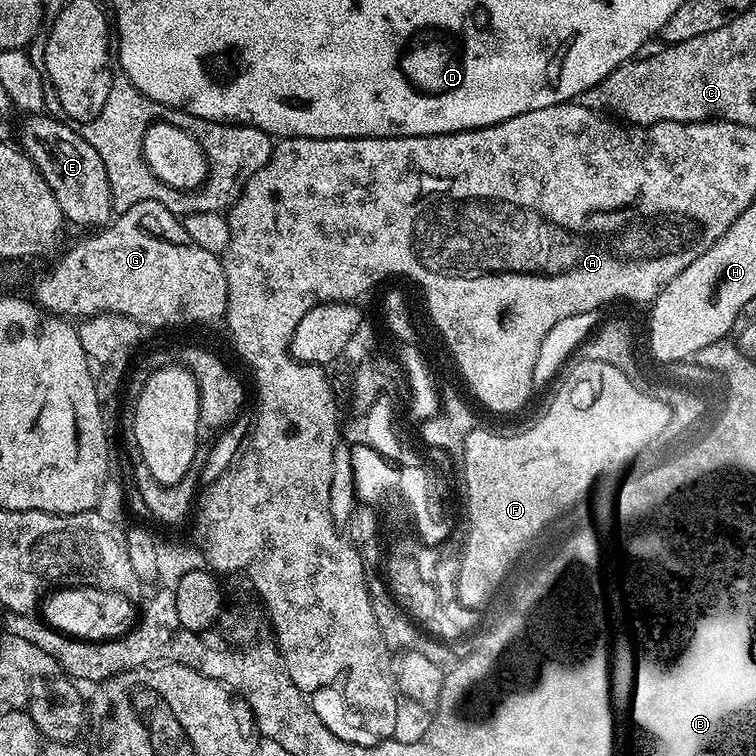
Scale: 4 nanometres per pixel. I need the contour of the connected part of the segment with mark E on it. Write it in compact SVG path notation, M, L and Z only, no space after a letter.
M35 115L27 119L30 121L24 126L30 144L28 154L32 165L40 171L46 186L50 186L69 225L81 224L82 227L92 230L107 225L113 219L114 209L108 194L108 179L98 152L85 142L79 131L72 130L69 123L66 125L47 116Z

